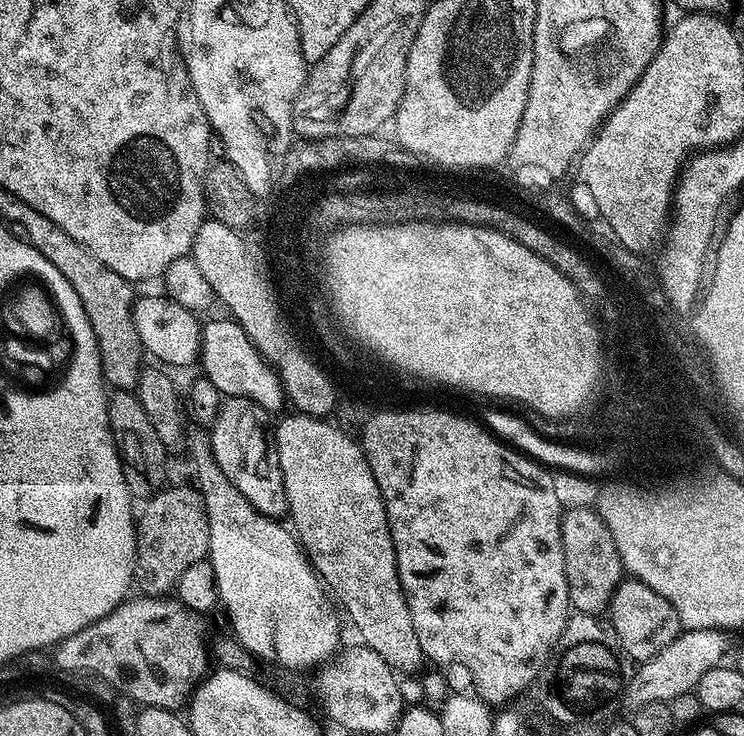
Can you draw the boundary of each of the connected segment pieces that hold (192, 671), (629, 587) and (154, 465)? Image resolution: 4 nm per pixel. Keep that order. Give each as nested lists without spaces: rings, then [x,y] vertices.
[[[137,595],[137,600],[133,598],[125,599],[123,604],[118,605],[110,614],[106,614],[106,618],[102,618],[98,622],[94,622],[90,626],[86,626],[82,630],[78,630],[78,634],[70,634],[70,638],[66,638],[54,648],[54,664],[58,669],[61,668],[64,672],[89,672],[92,676],[97,676],[100,680],[105,680],[112,688],[117,688],[124,696],[129,696],[132,700],[137,700],[137,705],[147,706],[149,708],[170,708],[180,710],[187,705],[191,695],[196,691],[196,685],[209,675],[210,653],[209,641],[205,638],[204,641],[204,620],[205,617],[199,612],[191,612],[186,605],[180,603],[175,598],[165,598],[164,596],[145,596]]]
[[[625,578],[620,581],[608,603],[607,615],[612,616],[610,631],[619,642],[621,653],[633,662],[654,658],[658,650],[670,646],[670,642],[674,642],[674,638],[682,631],[674,606],[666,602],[662,594],[650,590],[650,586],[646,586],[641,580]]]
[[[116,390],[108,398],[108,417],[112,427],[112,437],[116,449],[120,452],[122,470],[126,478],[126,486],[133,497],[151,498],[165,487],[168,476],[169,449],[162,444],[151,425],[149,415],[139,400],[137,393],[132,390]]]

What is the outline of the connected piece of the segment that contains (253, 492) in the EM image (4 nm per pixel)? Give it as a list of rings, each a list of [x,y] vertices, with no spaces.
[[[241,396],[227,397],[218,410],[215,422],[210,425],[212,453],[222,474],[226,474],[226,478],[230,478],[230,482],[234,482],[238,490],[242,490],[246,502],[250,502],[254,510],[280,518],[288,511],[288,499],[286,498],[286,486],[282,482],[282,466],[278,466],[278,450],[274,432],[270,424],[268,428],[268,420],[270,420],[270,414],[262,406],[258,406],[258,402]]]

